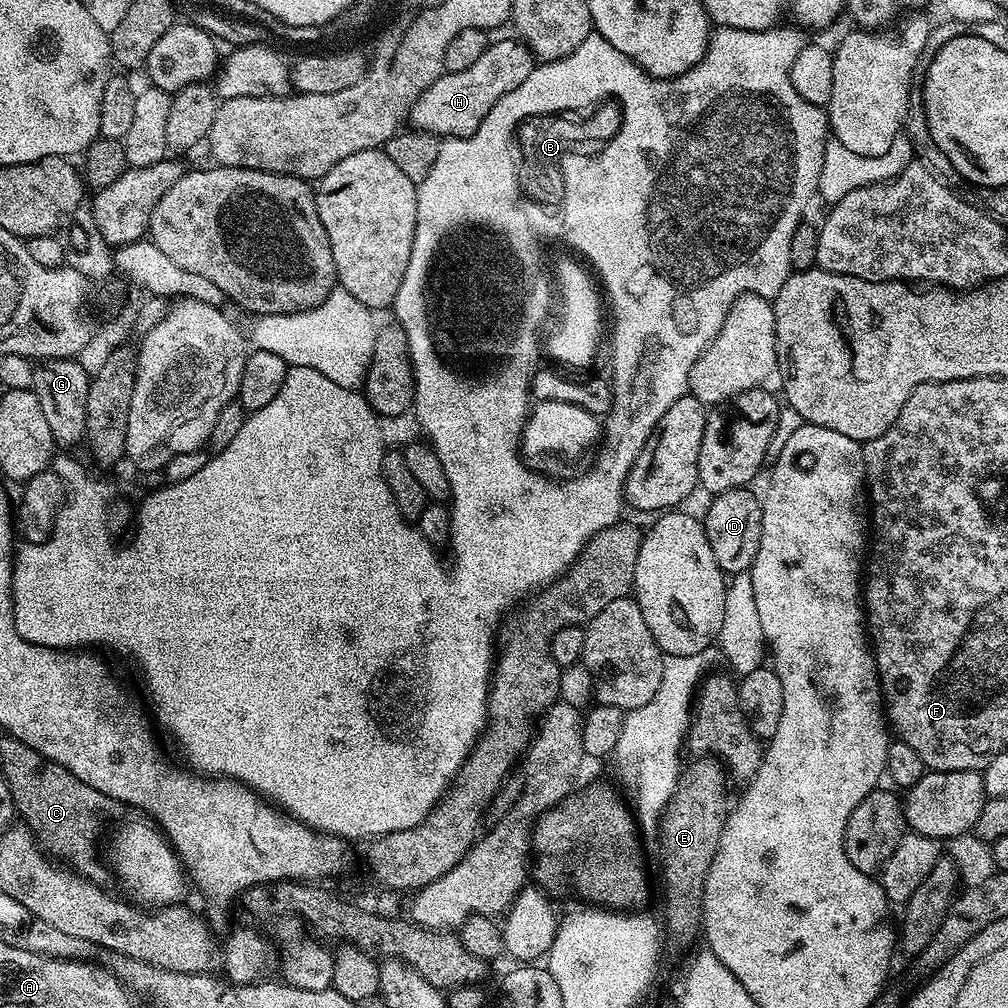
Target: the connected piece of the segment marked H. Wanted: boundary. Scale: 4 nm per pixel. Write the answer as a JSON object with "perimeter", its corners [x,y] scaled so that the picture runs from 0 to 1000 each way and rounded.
{"perimeter":[[[515,39],[496,40],[485,43],[484,49],[466,65],[466,69],[441,71],[427,84],[405,110],[408,126],[415,131],[426,131],[438,137],[465,135],[474,129],[478,117],[486,113],[490,101],[506,89],[518,85],[527,74],[530,57],[524,45]]]}

